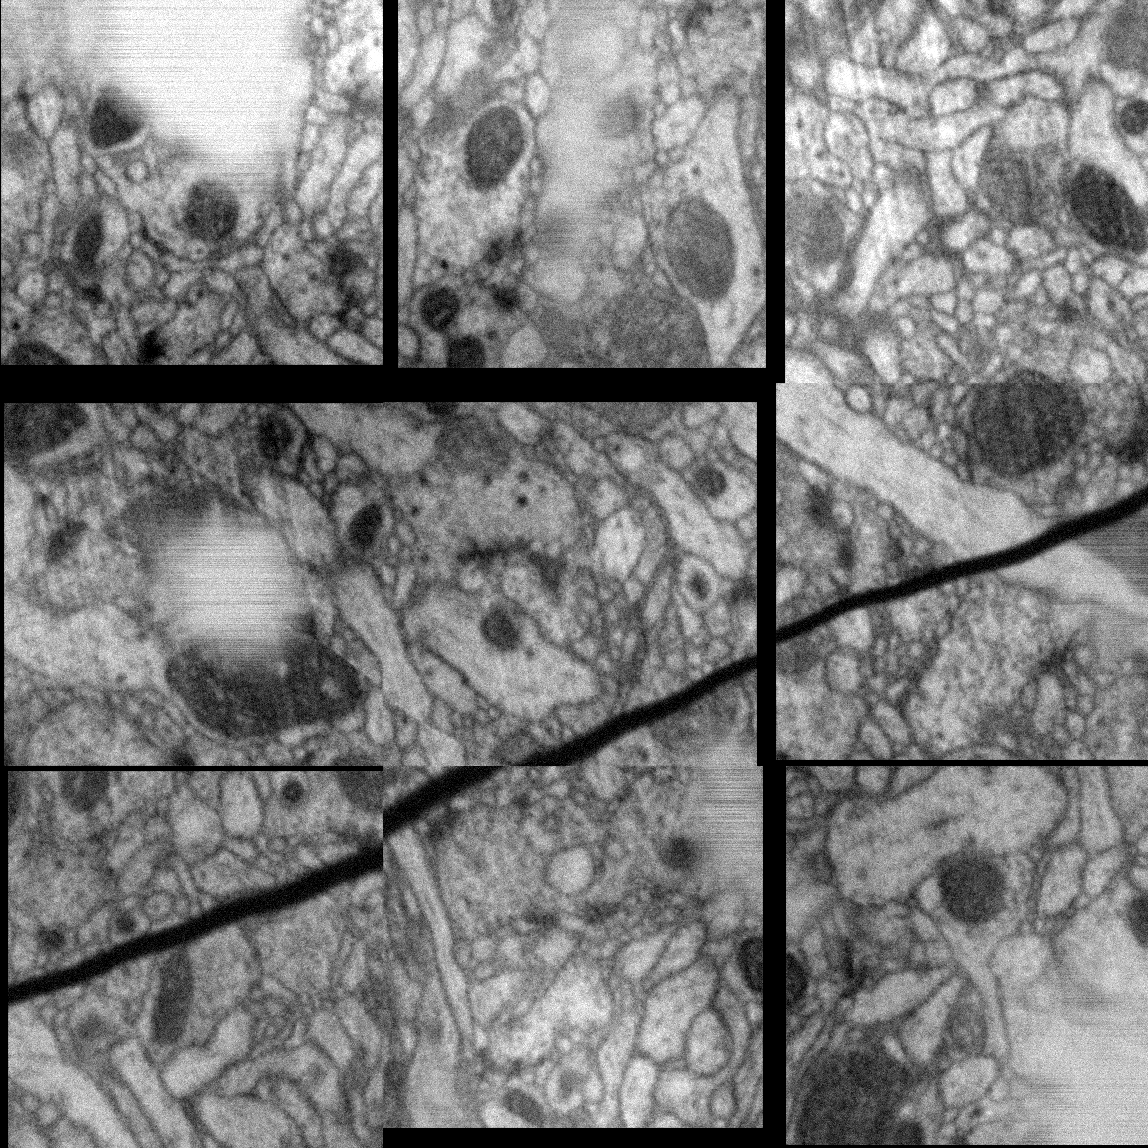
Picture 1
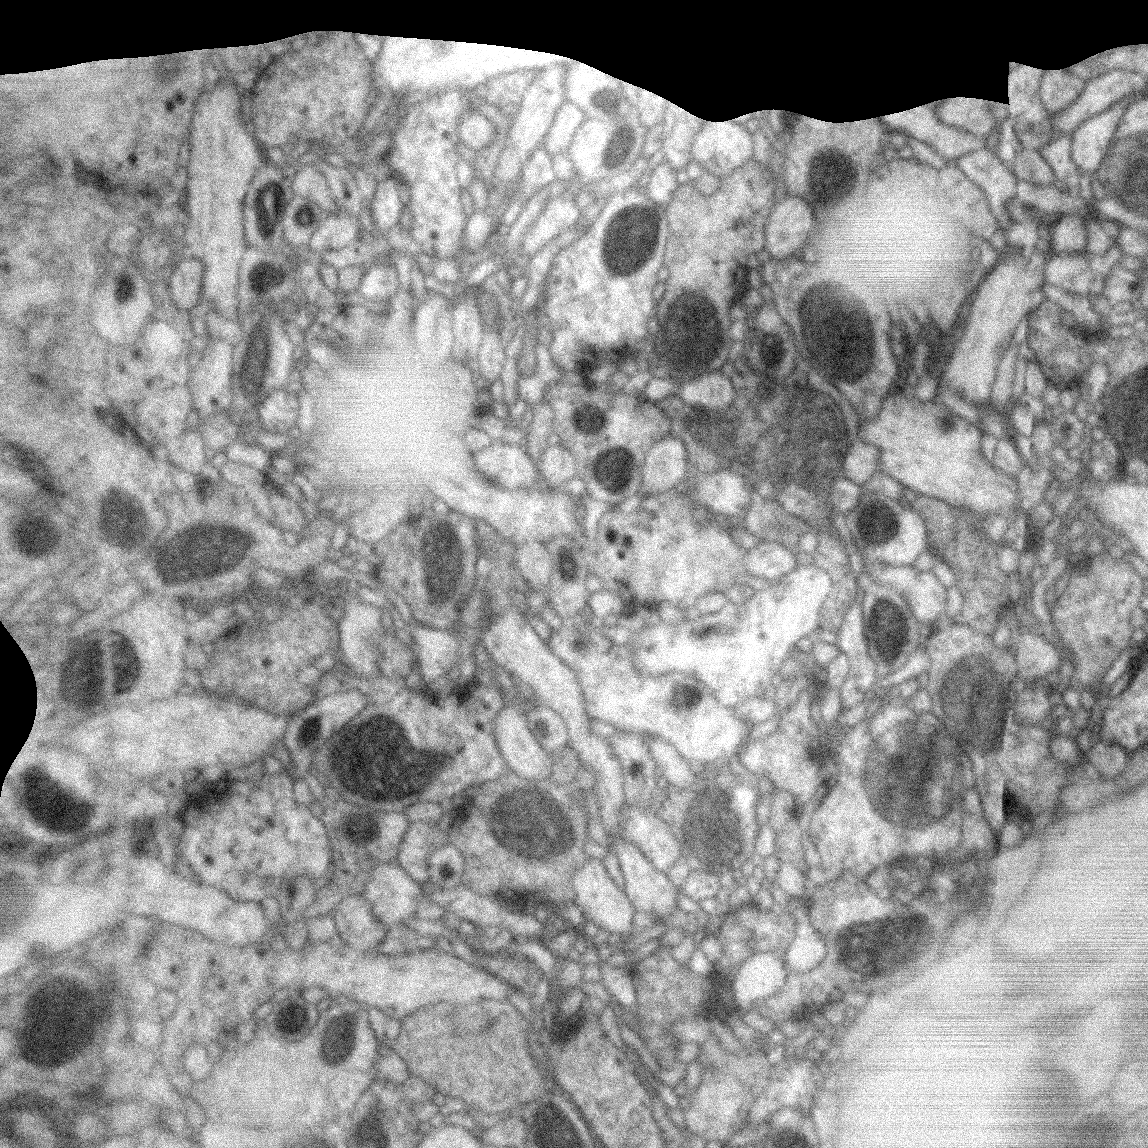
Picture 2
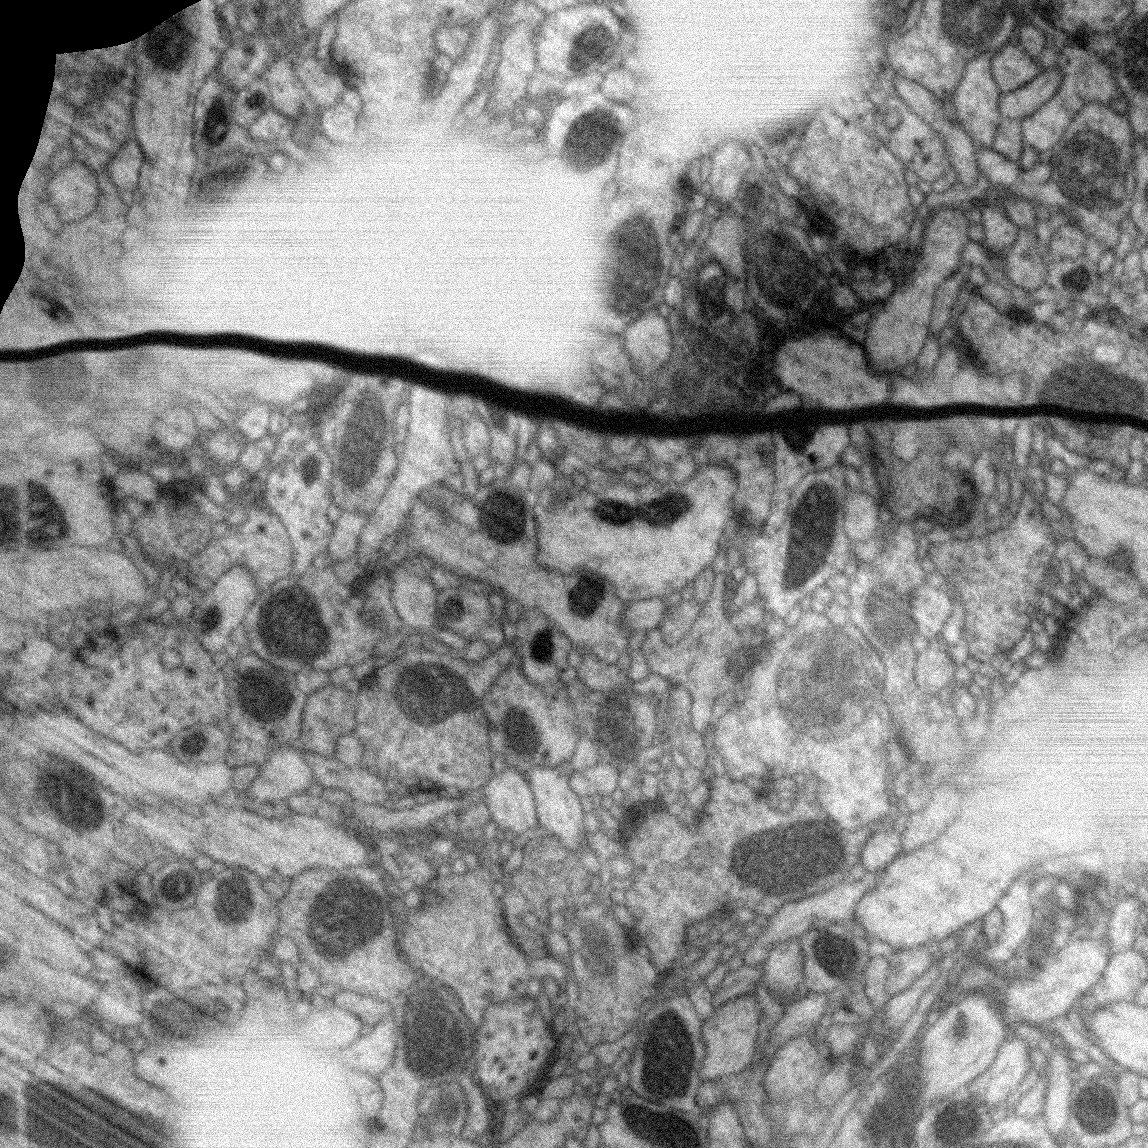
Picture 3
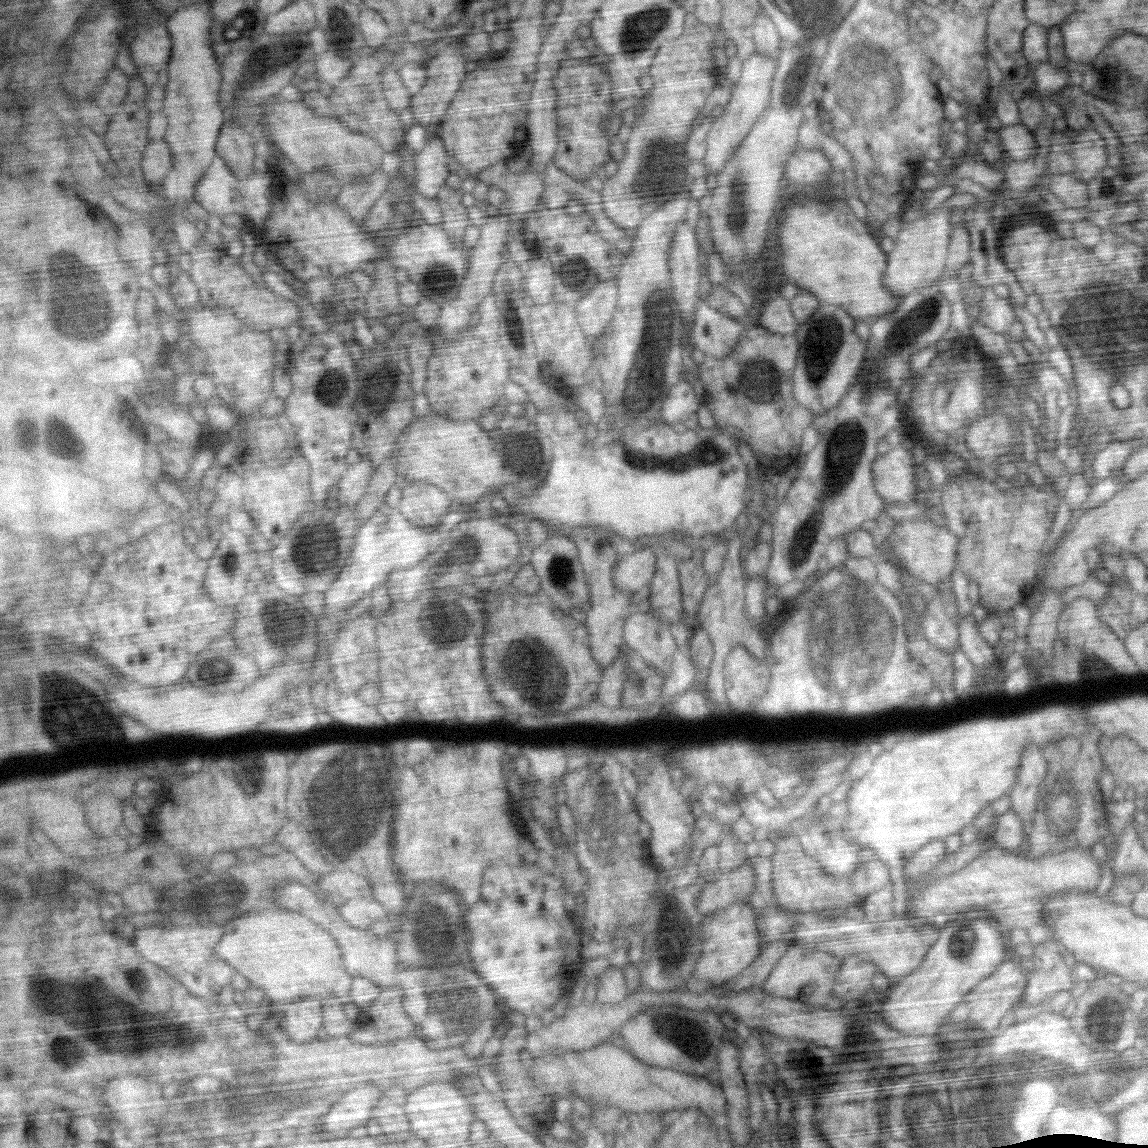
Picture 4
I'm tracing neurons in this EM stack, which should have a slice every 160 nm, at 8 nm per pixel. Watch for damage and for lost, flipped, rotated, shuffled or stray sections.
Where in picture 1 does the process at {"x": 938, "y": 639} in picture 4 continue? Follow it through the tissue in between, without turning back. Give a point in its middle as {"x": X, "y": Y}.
{"x": 842, "y": 670}

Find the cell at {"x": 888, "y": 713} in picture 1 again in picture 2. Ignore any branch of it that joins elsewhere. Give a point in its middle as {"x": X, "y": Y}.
{"x": 1108, "y": 761}

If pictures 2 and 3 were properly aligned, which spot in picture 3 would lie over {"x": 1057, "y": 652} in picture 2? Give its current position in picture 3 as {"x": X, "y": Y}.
{"x": 966, "y": 616}

